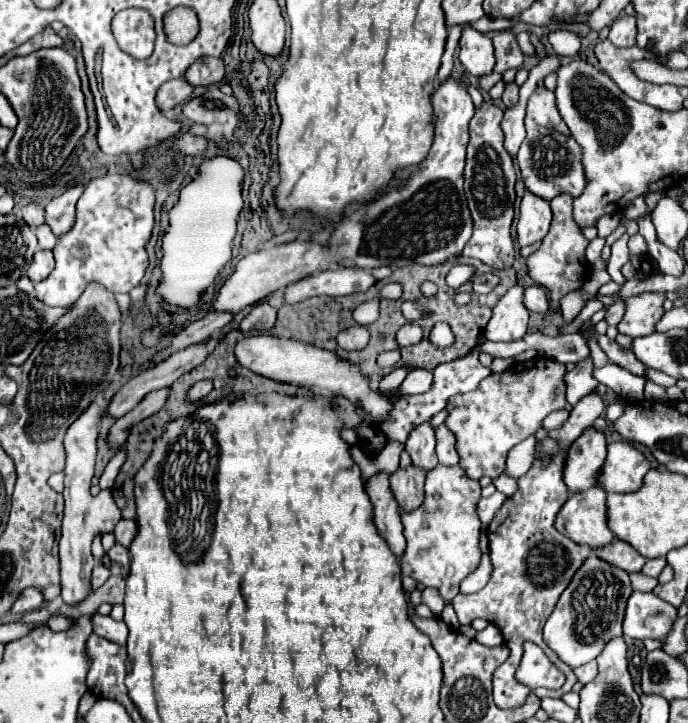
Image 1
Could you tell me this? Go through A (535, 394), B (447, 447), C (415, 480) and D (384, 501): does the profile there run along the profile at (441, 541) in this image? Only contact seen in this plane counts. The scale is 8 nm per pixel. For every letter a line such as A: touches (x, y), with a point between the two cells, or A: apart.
A: touches (466, 473)
B: touches (447, 464)
C: touches (423, 496)
D: touches (402, 534)

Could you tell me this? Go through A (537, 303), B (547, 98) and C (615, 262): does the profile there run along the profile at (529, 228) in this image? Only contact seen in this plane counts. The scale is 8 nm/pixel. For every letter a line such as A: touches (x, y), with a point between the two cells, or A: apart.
A: apart
B: touches (538, 195)
C: apart

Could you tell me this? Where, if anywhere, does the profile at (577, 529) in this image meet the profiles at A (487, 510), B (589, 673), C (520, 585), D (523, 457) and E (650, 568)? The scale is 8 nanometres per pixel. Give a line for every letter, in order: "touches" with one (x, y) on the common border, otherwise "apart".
A: apart
B: apart
C: touches (565, 534)
D: apart
E: apart

